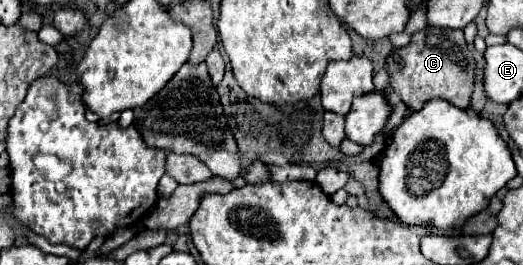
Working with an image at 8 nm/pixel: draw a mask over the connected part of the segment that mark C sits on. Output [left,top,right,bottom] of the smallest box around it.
[389,27,475,111]

